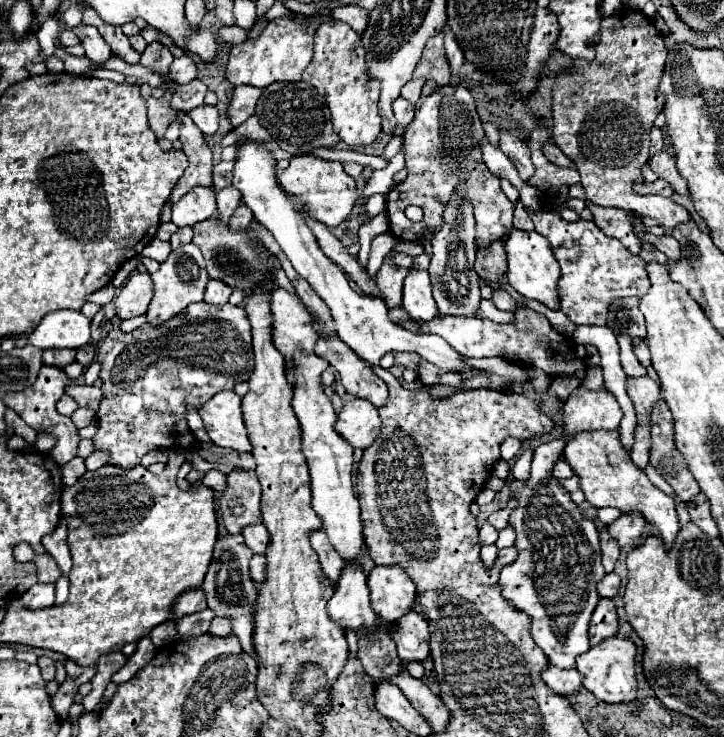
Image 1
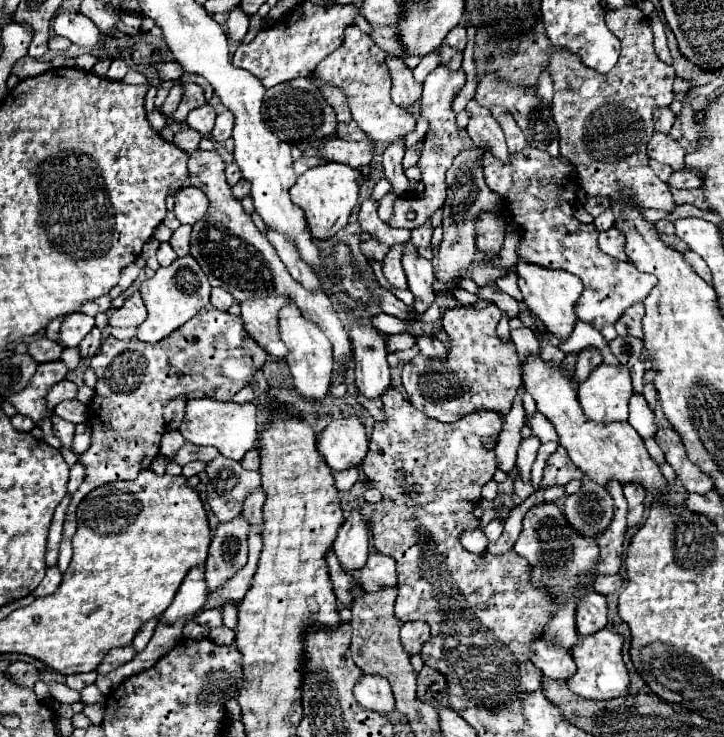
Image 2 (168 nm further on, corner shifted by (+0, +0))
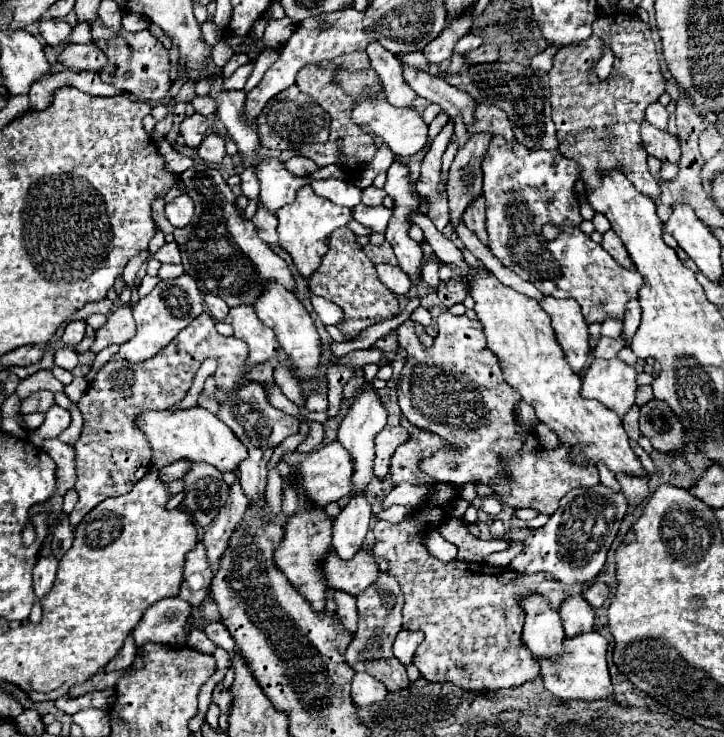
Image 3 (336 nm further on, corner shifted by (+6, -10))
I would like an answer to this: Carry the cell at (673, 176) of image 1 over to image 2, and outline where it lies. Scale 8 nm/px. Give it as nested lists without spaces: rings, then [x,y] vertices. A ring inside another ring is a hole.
[[[654,132],[654,136],[648,142],[648,156],[658,162],[670,164],[674,170],[684,168],[684,154],[684,148],[670,134]]]

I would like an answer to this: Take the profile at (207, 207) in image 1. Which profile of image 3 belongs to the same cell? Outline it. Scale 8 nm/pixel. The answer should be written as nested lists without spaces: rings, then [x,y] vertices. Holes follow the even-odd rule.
[[[180,194],[170,204],[166,204],[166,218],[176,228],[184,228],[192,220],[192,216],[194,216],[194,202],[190,200],[188,194]]]

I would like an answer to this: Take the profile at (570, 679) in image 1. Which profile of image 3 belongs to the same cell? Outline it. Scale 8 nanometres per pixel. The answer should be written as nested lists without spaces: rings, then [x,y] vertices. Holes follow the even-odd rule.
[[[538,594],[526,596],[522,600],[522,608],[526,610],[526,624],[522,634],[524,646],[538,660],[556,660],[564,652],[566,640],[558,612],[554,612]]]

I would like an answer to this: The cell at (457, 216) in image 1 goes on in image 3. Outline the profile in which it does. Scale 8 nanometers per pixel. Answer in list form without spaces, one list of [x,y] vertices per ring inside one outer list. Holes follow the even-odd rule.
[[[472,134],[470,140],[458,150],[448,182],[446,182],[446,194],[450,204],[450,224],[456,228],[462,222],[462,214],[466,208],[482,196],[482,158],[486,154],[486,148],[490,144],[492,136],[486,134]]]

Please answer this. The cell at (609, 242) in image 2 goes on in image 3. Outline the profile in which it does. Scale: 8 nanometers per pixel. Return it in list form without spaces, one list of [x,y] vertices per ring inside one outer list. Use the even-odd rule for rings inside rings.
[[[608,230],[608,232],[604,232],[604,238],[602,238],[602,248],[620,264],[620,266],[624,266],[626,270],[634,270],[634,264],[632,264],[632,260],[630,260],[630,256],[628,256],[628,252],[626,252],[626,248],[620,244],[620,238],[612,232],[612,230]]]

